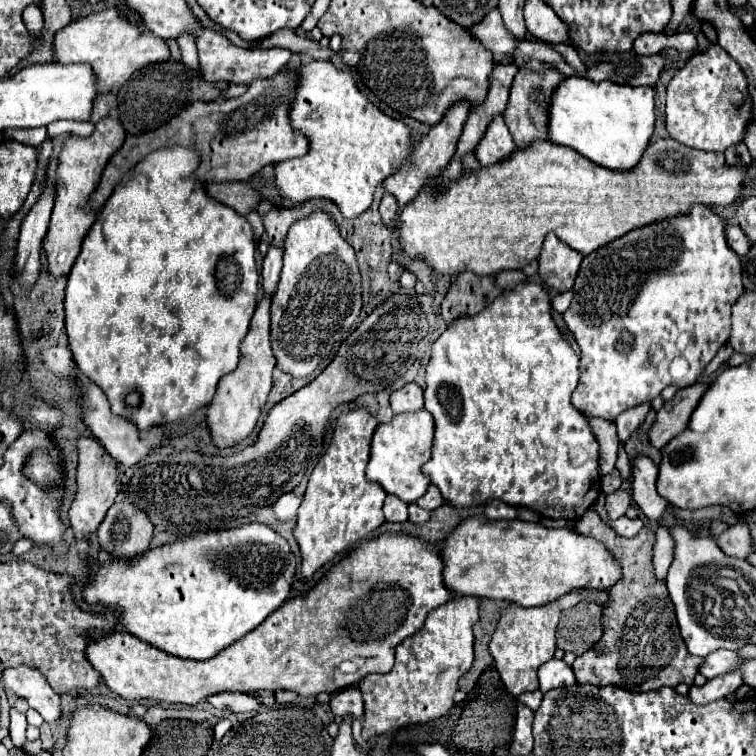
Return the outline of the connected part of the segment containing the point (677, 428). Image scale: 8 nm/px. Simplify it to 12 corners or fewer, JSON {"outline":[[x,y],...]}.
{"outline":[[708,384],[678,390],[660,408],[648,434],[664,448],[688,428]]}

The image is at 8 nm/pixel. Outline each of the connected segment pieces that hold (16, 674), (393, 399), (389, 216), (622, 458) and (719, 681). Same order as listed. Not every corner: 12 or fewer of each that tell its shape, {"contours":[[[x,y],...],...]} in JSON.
{"contours":[[[6,668],[4,686],[46,722],[62,720],[60,696],[36,668]],[[406,384],[392,392],[394,414],[418,412],[424,408],[422,388]],[[384,192],[380,216],[390,224],[398,216],[398,200]],[[624,445],[619,446],[616,468],[629,479],[629,459]],[[738,672],[692,686],[688,694],[694,704],[710,704],[726,698],[738,686]]]}

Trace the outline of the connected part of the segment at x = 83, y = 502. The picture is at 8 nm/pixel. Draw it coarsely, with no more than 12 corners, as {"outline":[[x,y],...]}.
{"outline":[[78,440],[78,492],[68,512],[76,540],[94,538],[118,496],[116,462]]}

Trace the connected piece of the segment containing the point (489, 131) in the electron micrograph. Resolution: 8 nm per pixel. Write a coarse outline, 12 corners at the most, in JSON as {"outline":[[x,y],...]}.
{"outline":[[494,116],[474,156],[482,166],[500,162],[516,148],[504,118]]}

